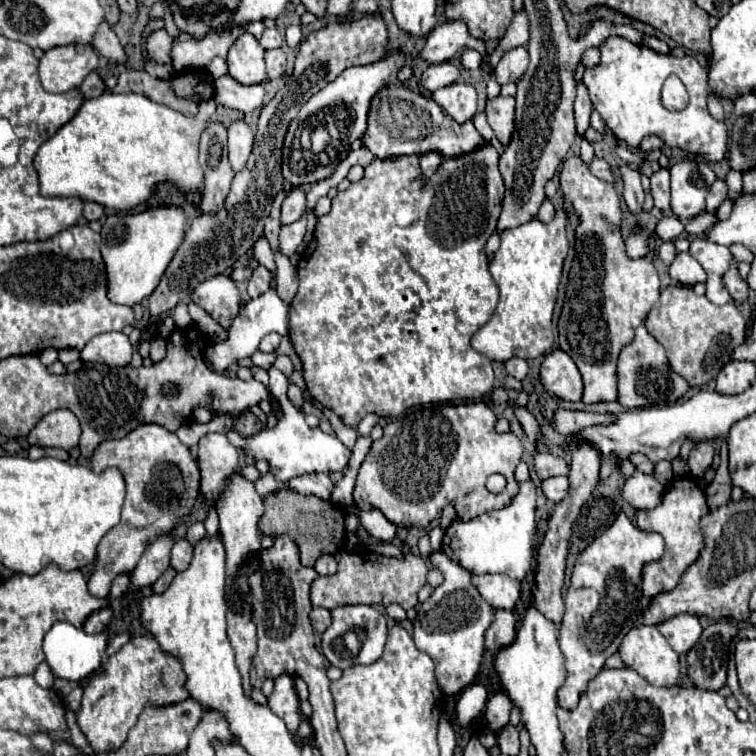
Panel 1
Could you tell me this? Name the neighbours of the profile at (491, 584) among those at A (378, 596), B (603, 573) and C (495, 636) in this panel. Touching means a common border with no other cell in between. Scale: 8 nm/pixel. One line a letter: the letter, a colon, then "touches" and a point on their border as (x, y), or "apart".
A: apart
B: apart
C: touches (504, 609)

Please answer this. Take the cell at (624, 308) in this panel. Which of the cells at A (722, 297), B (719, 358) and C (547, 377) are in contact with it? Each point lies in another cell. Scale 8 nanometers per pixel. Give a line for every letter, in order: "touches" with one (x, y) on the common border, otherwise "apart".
A: apart
B: touches (652, 306)
C: touches (576, 367)

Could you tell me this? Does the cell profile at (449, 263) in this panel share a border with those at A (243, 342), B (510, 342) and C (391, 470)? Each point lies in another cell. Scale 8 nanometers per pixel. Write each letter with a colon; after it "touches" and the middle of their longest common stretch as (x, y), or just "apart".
A: touches (287, 319)
B: touches (490, 316)
C: touches (430, 406)

